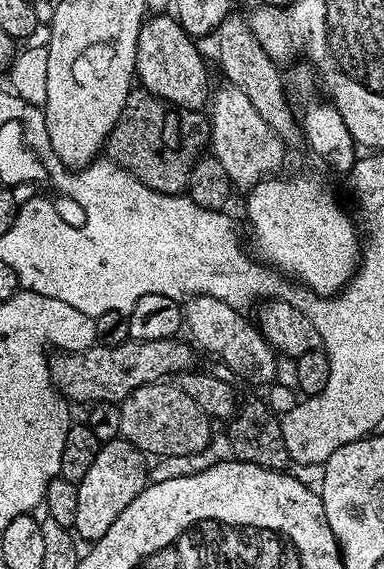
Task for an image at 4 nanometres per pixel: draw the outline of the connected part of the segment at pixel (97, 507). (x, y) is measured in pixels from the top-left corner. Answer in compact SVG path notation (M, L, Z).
M117 437L112 442L101 445L98 456L86 476L78 483L78 512L74 515L74 534L77 539L85 538L88 544L94 543L126 512L130 500L144 491L149 485L149 463L137 446L132 446L123 438Z

